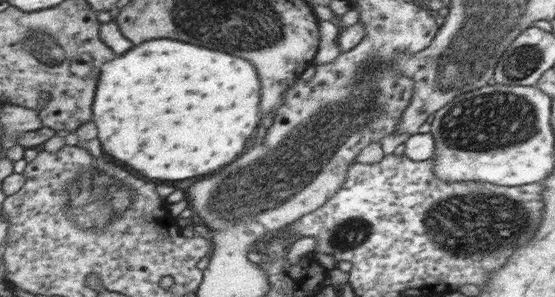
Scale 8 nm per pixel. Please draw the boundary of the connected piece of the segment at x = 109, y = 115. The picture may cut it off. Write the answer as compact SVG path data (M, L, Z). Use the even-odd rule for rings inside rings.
M152 39L152 43L142 43L134 49L130 49L128 53L116 57L114 61L104 63L99 77L100 87L97 87L98 91L95 93L94 123L98 125L98 139L102 141L102 149L106 153L110 153L112 157L116 157L118 161L134 167L140 173L144 173L150 179L184 181L184 179L208 175L208 173L214 173L218 169L226 167L228 161L238 159L246 151L248 139L254 135L254 129L256 129L258 119L260 119L260 113L258 113L260 85L258 85L258 77L254 73L254 67L246 59L240 59L236 55L228 55L228 53L222 53L222 51L212 51L212 49L206 49L206 47L196 47L196 45L174 41L174 39Z

